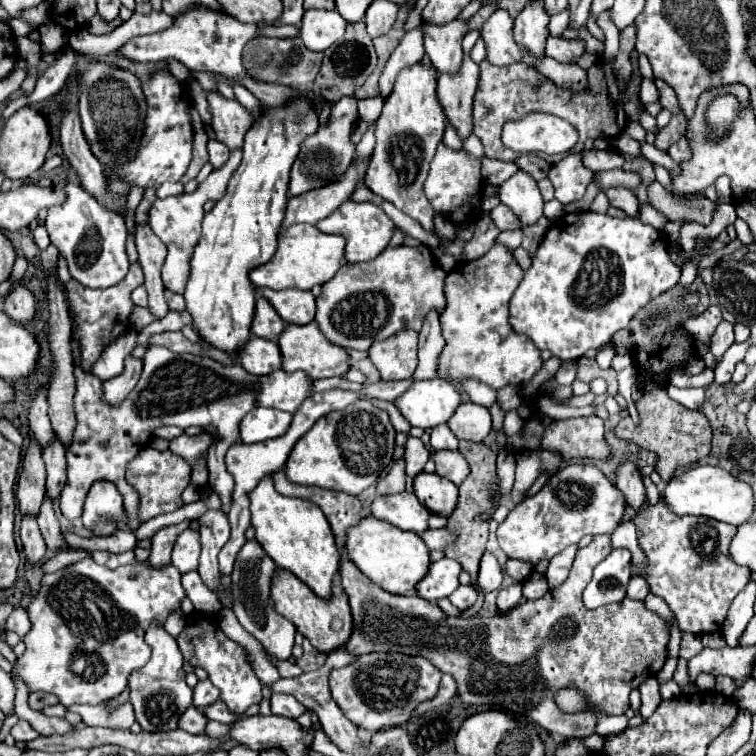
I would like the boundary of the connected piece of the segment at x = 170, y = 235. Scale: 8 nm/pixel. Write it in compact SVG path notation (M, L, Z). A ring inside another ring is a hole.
M232 149L230 151L230 159L220 167L214 169L204 183L198 185L198 189L194 193L180 193L176 197L166 197L166 199L156 199L154 205L148 211L148 223L154 229L154 233L166 243L168 247L168 257L166 263L162 267L162 281L164 287L170 289L172 293L184 293L186 289L186 281L188 281L188 273L190 273L190 259L192 259L192 251L196 247L196 239L200 237L200 223L204 217L204 201L208 199L218 199L222 197L228 185L228 179L232 177L234 169L240 165L242 159L242 149Z

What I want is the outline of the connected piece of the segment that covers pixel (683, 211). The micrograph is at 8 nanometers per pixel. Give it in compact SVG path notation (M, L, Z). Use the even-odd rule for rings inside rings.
M652 181L648 185L648 199L650 205L662 215L666 215L668 221L688 219L708 225L714 211L714 203L710 199L680 199L666 191L658 181Z

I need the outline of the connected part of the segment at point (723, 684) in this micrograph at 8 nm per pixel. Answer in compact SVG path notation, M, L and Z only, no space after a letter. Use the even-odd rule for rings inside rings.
M716 677L716 691L730 697L734 693L736 685L734 685L734 679L732 677Z

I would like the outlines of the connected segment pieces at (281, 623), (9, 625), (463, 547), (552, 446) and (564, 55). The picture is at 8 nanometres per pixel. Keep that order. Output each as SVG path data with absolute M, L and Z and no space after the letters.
M256 539L246 541L236 557L236 565L230 575L232 577L230 589L234 589L234 609L232 611L238 617L240 625L252 637L256 637L272 655L276 655L278 659L290 659L296 627L292 621L288 621L286 617L276 613L276 609L270 601L270 579L272 579L274 569L276 569L274 561L266 555L266 551L258 545L258 541Z
M16 607L10 617L6 619L6 629L8 631L16 631L20 637L24 637L28 631L30 631L30 619L28 619L28 613L20 607Z
M460 441L458 451L466 457L466 461L470 465L470 473L468 473L466 481L462 481L462 485L460 485L458 507L448 517L448 523L446 523L446 529L456 533L456 541L452 545L448 545L448 549L444 549L444 555L462 563L464 571L468 571L472 575L472 583L476 583L478 563L480 563L480 557L482 557L486 541L488 541L488 521L482 519L482 513L494 509L502 501L502 493L500 493L498 475L496 475L496 453L490 447L486 447L484 443Z
M598 415L574 417L554 421L546 427L542 447L546 451L558 453L564 461L570 459L608 459L610 451L600 451L606 447L604 421Z
M548 37L546 41L546 55L558 59L558 61L574 61L584 53L582 41L566 41L562 37Z

